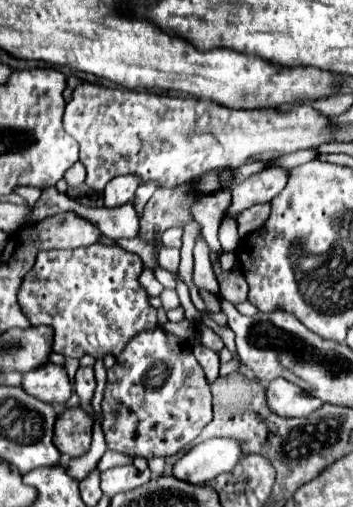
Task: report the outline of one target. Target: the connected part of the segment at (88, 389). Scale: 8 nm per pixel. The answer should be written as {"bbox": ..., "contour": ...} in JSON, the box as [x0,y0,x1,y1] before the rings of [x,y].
{"bbox":[74,367,96,415],"contour":[[[80,367],[78,369],[76,379],[74,379],[74,391],[80,397],[80,407],[92,415],[94,409],[90,407],[90,403],[92,403],[94,391],[96,391],[96,379],[94,379],[92,367]]]}

